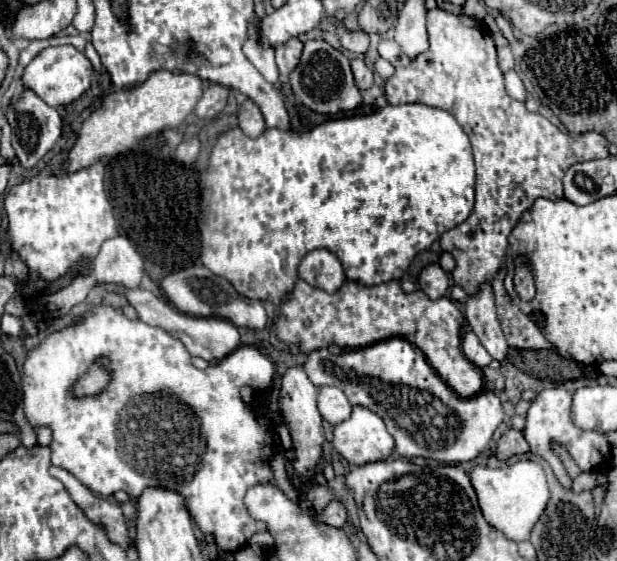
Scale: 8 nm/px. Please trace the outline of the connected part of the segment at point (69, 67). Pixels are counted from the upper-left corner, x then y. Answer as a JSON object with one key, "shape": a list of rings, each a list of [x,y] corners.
{"shape":[[[60,45],[60,47],[48,47],[32,59],[32,63],[24,69],[22,85],[24,85],[24,89],[30,89],[38,97],[42,97],[42,101],[46,105],[60,107],[60,105],[68,105],[68,103],[76,101],[90,87],[92,77],[94,77],[94,73],[92,73],[92,67],[90,67],[90,61],[86,59],[86,55],[80,53],[72,45]]]}

